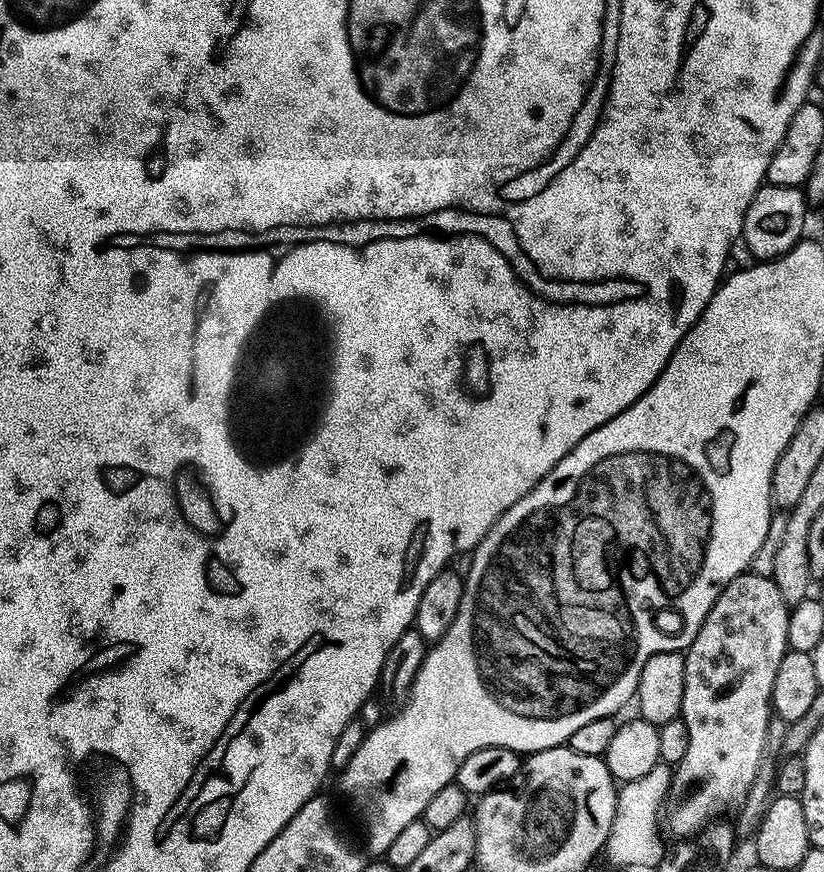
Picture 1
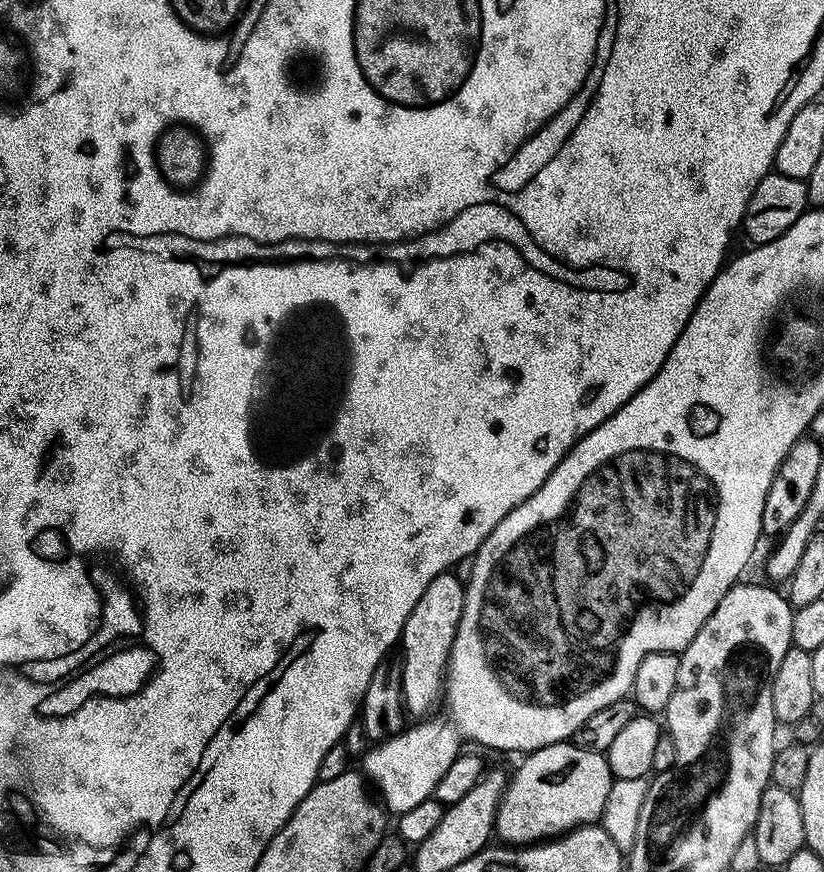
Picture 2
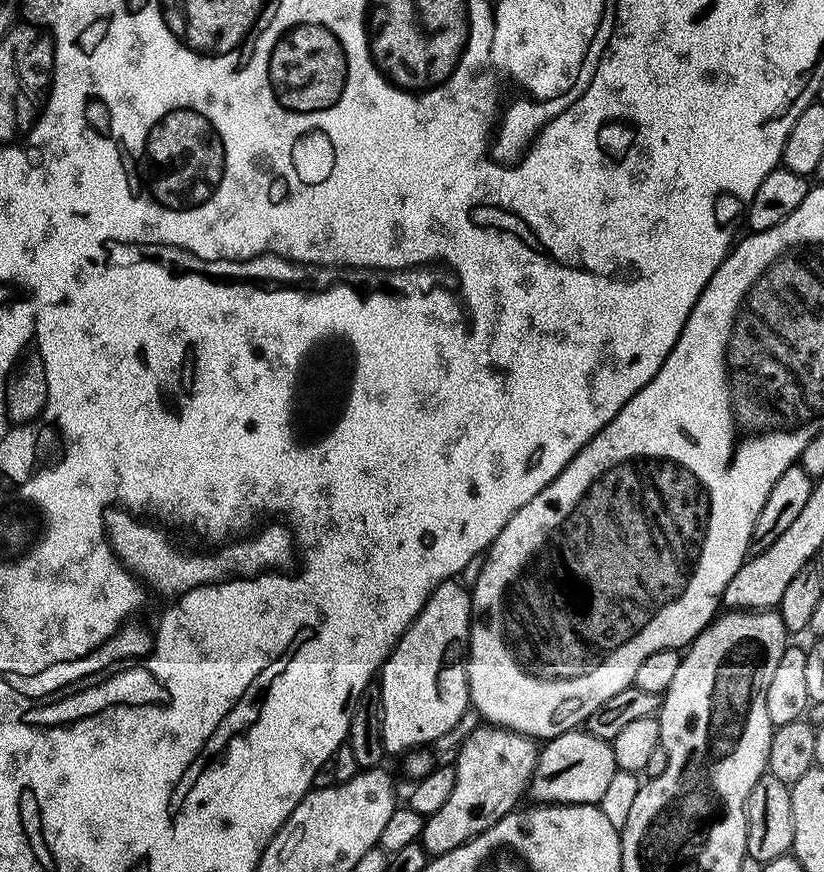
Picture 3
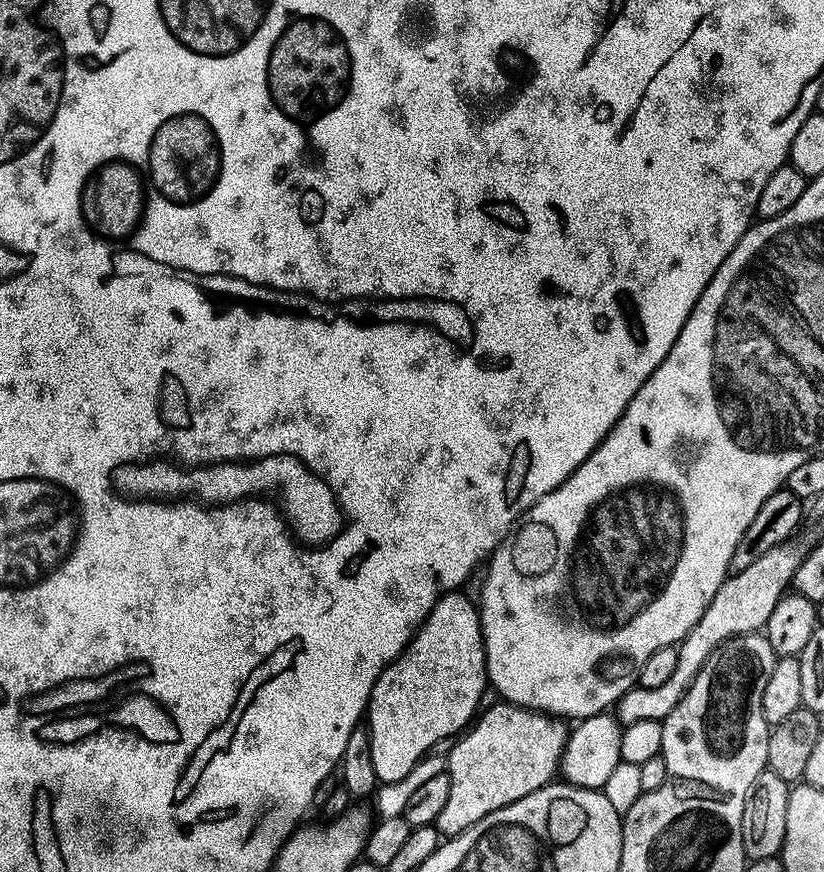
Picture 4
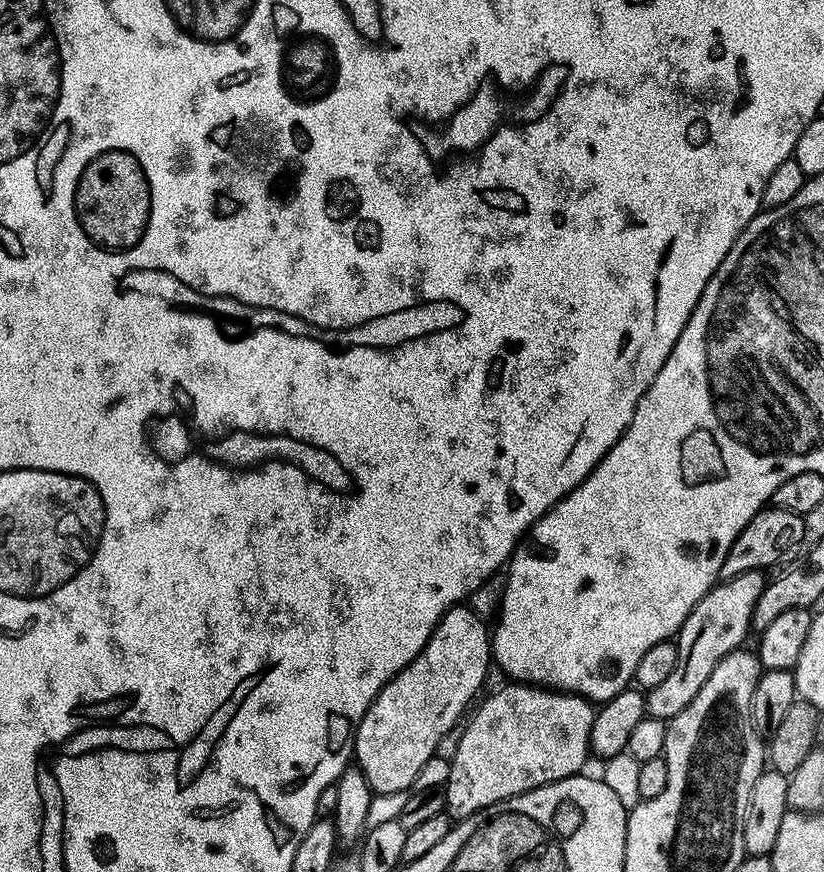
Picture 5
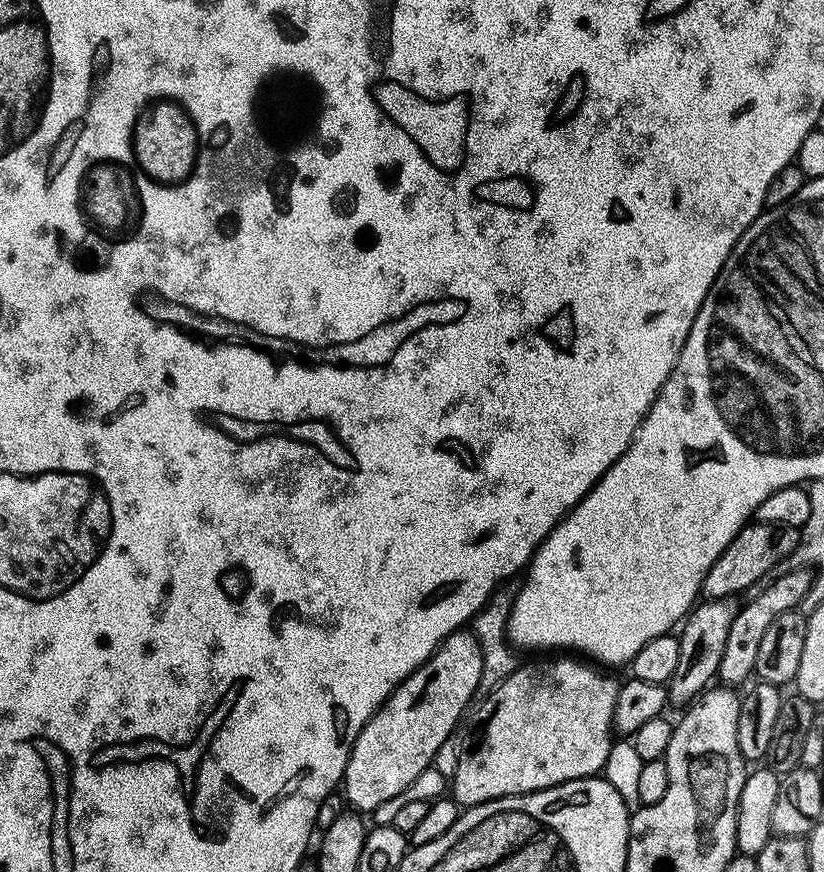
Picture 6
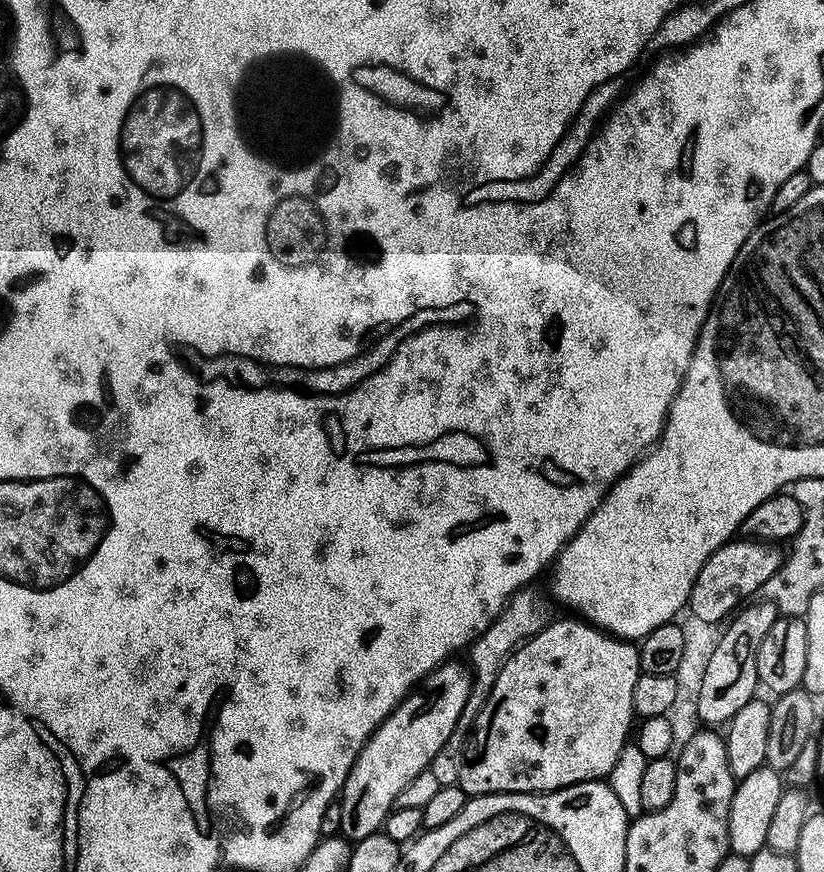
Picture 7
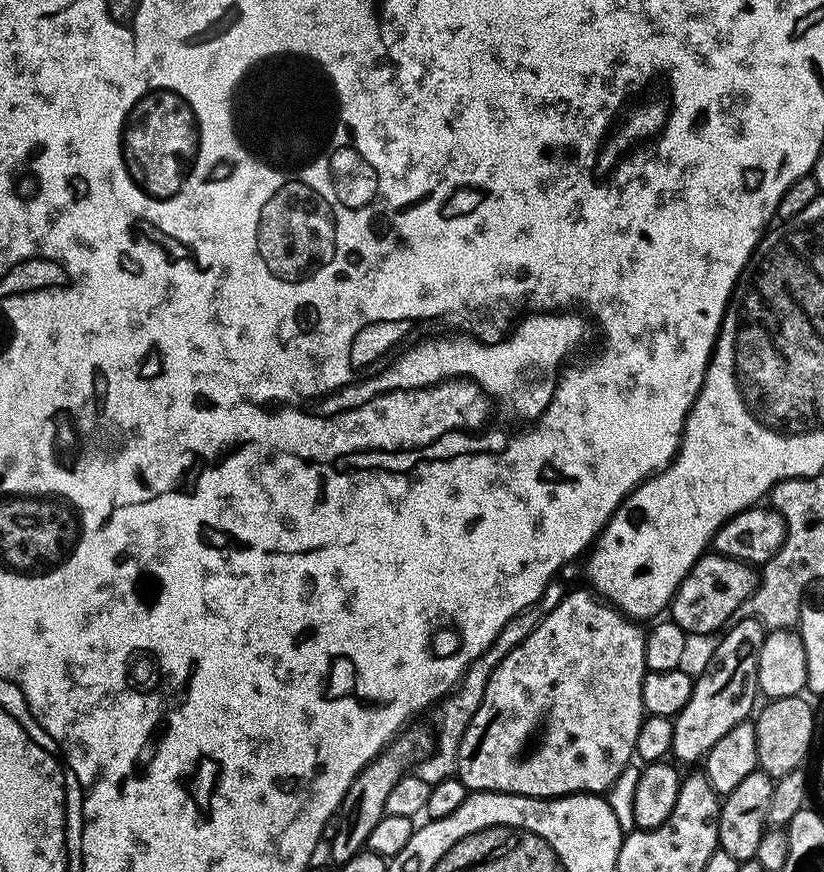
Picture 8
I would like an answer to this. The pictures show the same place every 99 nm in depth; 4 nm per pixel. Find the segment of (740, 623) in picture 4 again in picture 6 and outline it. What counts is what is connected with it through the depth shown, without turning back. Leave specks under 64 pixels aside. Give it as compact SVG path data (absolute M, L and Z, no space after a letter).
M732 598L704 600L697 603L683 621L678 632L680 637L678 670L674 670L672 679L666 685L668 699L673 705L675 703L687 705L689 702L695 701L717 679L722 654L726 650L726 640L730 638L730 626L738 611L736 603L737 601Z

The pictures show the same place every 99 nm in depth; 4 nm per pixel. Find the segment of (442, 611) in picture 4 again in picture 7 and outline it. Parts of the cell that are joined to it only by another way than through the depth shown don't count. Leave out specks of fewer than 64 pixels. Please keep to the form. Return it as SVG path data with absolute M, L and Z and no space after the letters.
M445 662L424 677L419 687L404 697L404 701L382 721L365 742L364 749L358 754L354 766L348 771L348 777L344 779L344 787L338 793L338 803L342 810L339 835L345 840L355 842L381 831L389 812L396 807L398 794L402 794L402 790L406 790L406 786L410 786L410 782L414 782L418 774L429 771L438 750L442 750L442 746L446 746L446 742L451 738L472 684L471 671L464 664L463 668L460 664L452 663Z

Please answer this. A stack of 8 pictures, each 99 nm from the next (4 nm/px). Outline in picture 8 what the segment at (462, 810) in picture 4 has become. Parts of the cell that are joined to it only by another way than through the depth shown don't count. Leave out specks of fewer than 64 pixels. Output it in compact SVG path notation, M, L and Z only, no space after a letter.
M587 587L577 592L569 591L564 599L543 613L540 625L532 631L490 674L486 686L485 698L478 707L477 713L468 722L468 729L458 750L458 766L455 775L472 792L511 792L514 796L539 796L555 798L557 796L575 796L577 792L593 794L607 793L618 774L633 763L638 730L645 718L644 703L642 702L642 682L644 681L644 638L645 629L637 621L627 617L619 608L613 608L607 600L596 595Z

